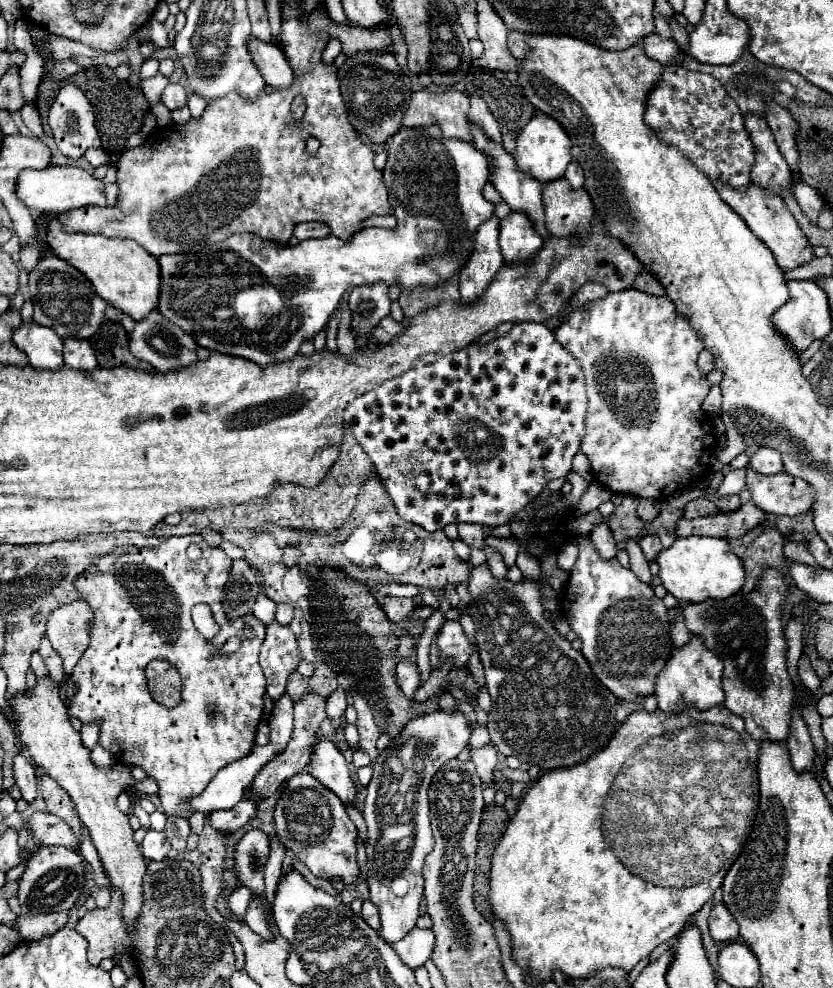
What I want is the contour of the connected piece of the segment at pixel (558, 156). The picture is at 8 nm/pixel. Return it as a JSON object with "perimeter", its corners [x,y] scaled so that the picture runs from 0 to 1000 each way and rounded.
{"perimeter":[[[643,116],[622,135],[615,159],[619,161],[619,167],[627,175],[634,175],[636,179],[641,179],[648,185],[660,185],[660,183],[677,179],[677,173],[679,173],[682,165],[687,163],[684,149],[687,149],[687,145],[684,145],[682,137],[675,133],[672,124],[667,124],[665,120],[658,120],[658,116]]]}

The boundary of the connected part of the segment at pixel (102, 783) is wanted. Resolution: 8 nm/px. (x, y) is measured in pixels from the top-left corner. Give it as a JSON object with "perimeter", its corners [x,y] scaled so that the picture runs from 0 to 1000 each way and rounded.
{"perimeter":[[[60,683],[43,687],[43,693],[29,699],[29,703],[19,703],[17,716],[5,720],[5,726],[19,738],[43,776],[50,776],[86,807],[94,827],[108,841],[110,853],[132,890],[132,900],[139,900],[146,906],[146,930],[151,934],[151,940],[154,944],[161,944],[170,922],[170,888],[175,882],[175,869],[170,867],[168,857],[161,851],[161,841],[154,833],[154,827],[146,825],[139,817],[139,807],[146,801],[154,801],[154,797],[163,799],[166,803],[187,803],[187,790],[182,786],[175,786],[173,790],[163,793],[156,784],[156,776],[146,772],[125,778],[113,776],[106,758],[101,758],[96,744],[89,740],[79,724],[77,707],[72,705],[70,693],[62,691]]]}

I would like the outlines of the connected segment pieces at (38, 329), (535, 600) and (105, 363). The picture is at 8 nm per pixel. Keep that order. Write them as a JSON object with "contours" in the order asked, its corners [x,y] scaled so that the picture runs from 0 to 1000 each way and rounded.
{"contours":[[[[46,327],[24,329],[17,337],[17,347],[29,355],[41,373],[72,373],[74,365],[74,343],[60,333]]],[[[579,570],[564,576],[562,600],[567,604],[562,620],[571,633],[571,653],[576,657],[576,669],[583,679],[586,701],[591,705],[583,736],[593,756],[605,764],[617,764],[627,772],[646,774],[653,780],[691,774],[723,760],[742,736],[742,707],[720,689],[715,691],[715,683],[701,663],[689,659],[684,649],[653,624],[648,590],[639,586],[615,590],[607,584],[595,588],[586,570]]],[[[125,323],[120,333],[115,335],[115,339],[110,339],[108,343],[113,355],[115,355],[115,363],[120,371],[158,371],[158,373],[175,373],[175,376],[187,376],[182,373],[178,367],[163,363],[156,355],[154,355],[154,339],[149,335],[149,331],[144,329],[144,325],[130,325]]]]}

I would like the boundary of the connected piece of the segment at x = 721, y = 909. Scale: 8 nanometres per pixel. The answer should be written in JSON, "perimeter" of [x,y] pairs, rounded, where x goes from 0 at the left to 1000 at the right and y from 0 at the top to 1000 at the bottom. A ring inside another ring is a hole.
{"perimeter":[[[862,914],[852,922],[852,944],[862,954],[874,954],[886,950],[886,934],[879,928],[879,924],[872,922],[869,914]]]}

